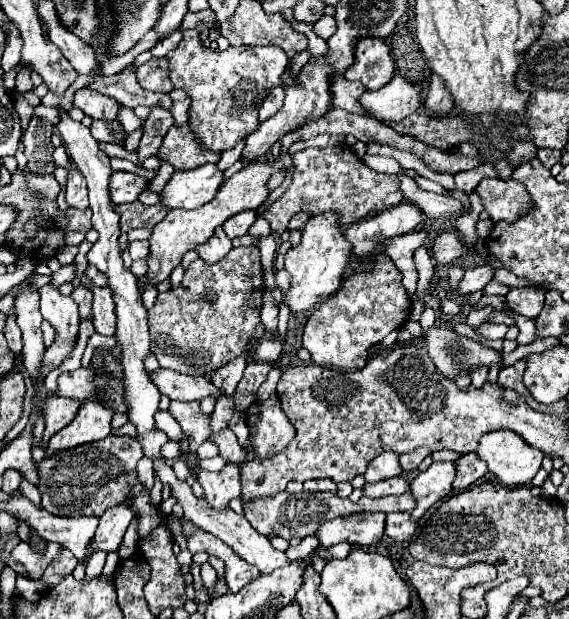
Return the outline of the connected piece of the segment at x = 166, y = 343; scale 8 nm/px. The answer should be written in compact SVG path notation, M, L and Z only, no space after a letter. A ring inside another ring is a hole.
M258 245L236 247L218 263L206 263L196 259L184 273L180 287L160 293L152 309L148 309L148 325L152 337L152 353L156 355L162 369L172 369L184 375L206 375L208 371L226 365L228 361L242 355L250 339L260 339L264 335L264 325L260 321L260 303L264 293L262 269L260 269L260 249Z

